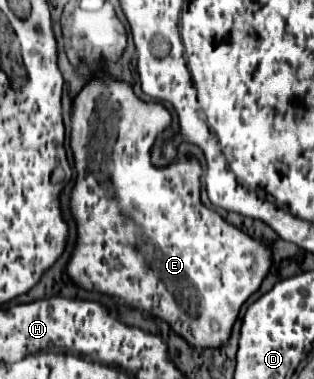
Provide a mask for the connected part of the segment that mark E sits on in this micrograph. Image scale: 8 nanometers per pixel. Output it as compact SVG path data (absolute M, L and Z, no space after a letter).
M95 72L91 76L91 80L83 86L83 90L73 98L69 146L73 150L73 162L75 162L77 178L75 178L75 186L71 190L71 196L69 196L69 208L71 208L71 216L75 218L75 224L77 224L77 240L75 240L71 260L69 260L67 268L65 268L65 272L83 290L89 290L89 292L97 290L101 294L121 298L127 306L139 308L139 310L147 312L149 316L165 320L177 332L181 330L181 338L187 340L187 344L193 346L193 348L221 348L231 338L231 330L233 330L233 324L237 320L237 314L239 314L243 302L253 292L259 290L263 278L267 276L267 272L271 268L271 248L263 240L255 240L249 234L241 232L237 226L225 222L215 210L207 208L201 202L201 162L195 156L179 156L177 160L173 160L169 166L163 166L163 168L157 168L157 166L151 164L151 148L155 146L157 138L169 126L171 126L171 114L163 104L143 102L141 98L135 96L129 82L117 80L117 78L113 78L109 74L103 74L103 72Z

